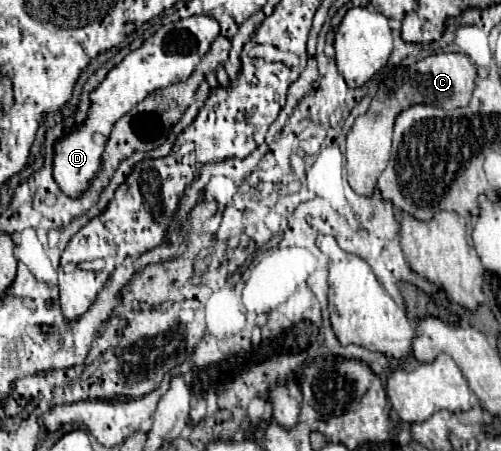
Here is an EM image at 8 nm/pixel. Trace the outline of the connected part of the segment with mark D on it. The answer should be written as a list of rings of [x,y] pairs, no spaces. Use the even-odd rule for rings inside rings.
[[[190,16],[186,20],[164,24],[154,36],[144,40],[138,50],[130,52],[118,66],[114,66],[106,74],[100,86],[90,92],[88,118],[82,124],[74,124],[64,130],[64,134],[54,144],[52,176],[64,194],[80,196],[86,190],[88,180],[96,176],[114,122],[130,112],[150,92],[188,78],[198,60],[208,52],[218,32],[218,22],[208,16]]]

